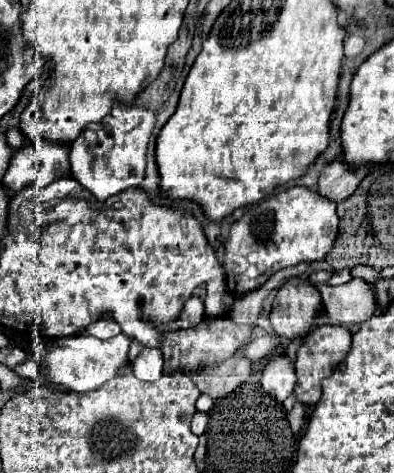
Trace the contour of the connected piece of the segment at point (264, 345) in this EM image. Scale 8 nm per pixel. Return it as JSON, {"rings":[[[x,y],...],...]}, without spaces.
{"rings":[[[261,336],[261,338],[255,338],[251,340],[247,346],[245,346],[245,356],[249,360],[261,360],[263,356],[267,356],[275,346],[279,344],[279,338],[277,336]]]}

